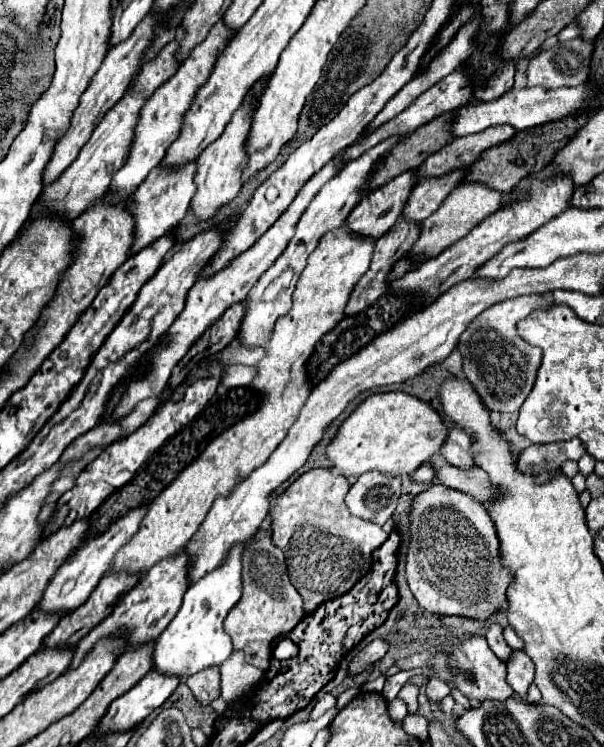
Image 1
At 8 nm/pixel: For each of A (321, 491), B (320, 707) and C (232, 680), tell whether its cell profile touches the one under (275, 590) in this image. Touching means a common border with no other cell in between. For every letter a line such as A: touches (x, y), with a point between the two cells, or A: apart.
A: touches (288, 574)
B: apart
C: touches (248, 662)

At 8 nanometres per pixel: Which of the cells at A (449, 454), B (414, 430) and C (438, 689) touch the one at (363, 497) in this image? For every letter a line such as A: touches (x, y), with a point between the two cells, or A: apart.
A: apart
B: touches (379, 471)
C: apart

